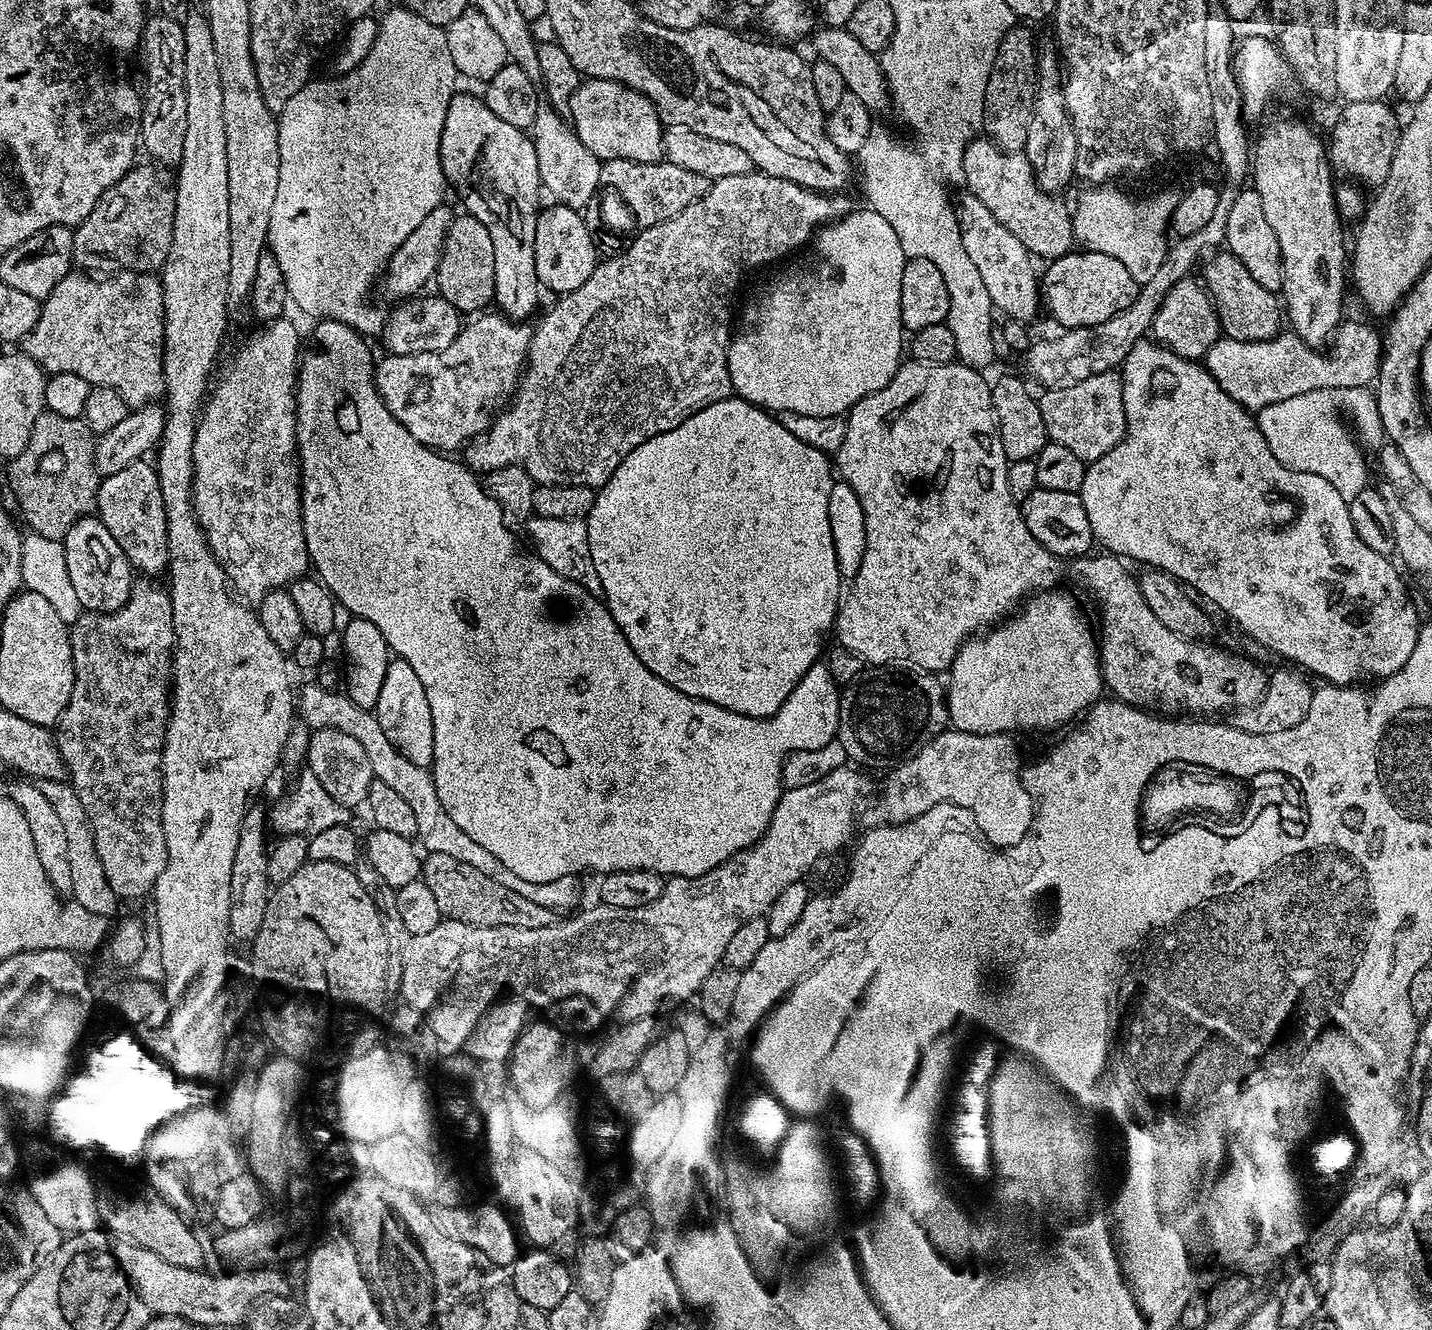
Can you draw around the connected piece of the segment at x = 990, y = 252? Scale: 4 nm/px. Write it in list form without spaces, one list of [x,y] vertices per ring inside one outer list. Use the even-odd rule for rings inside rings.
[[[964,194],[958,200],[958,215],[966,258],[970,258],[970,262],[974,262],[978,269],[990,293],[993,309],[1000,311],[1001,308],[1005,317],[1017,322],[1034,319],[1036,307],[1040,308],[1042,304],[1041,281],[1026,246],[1022,246],[1022,242],[1018,242],[1018,238],[1014,238],[1014,234],[1010,234],[1010,230],[1006,230],[1006,226],[1002,226],[1002,222],[998,222],[998,218],[994,218],[994,214],[990,214],[990,210],[986,210],[986,206],[982,206],[982,202],[978,202],[978,198],[971,194]]]

